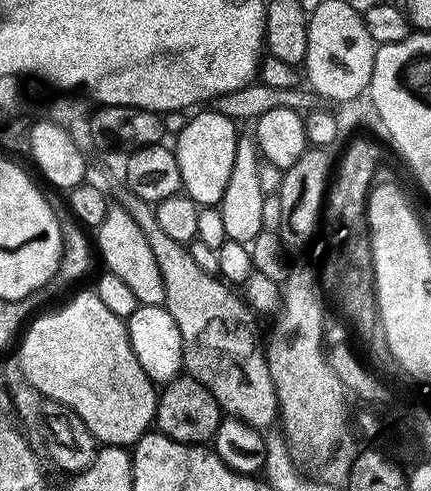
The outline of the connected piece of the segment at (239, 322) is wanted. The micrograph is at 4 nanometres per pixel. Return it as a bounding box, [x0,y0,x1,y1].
[119,192,277,430]

